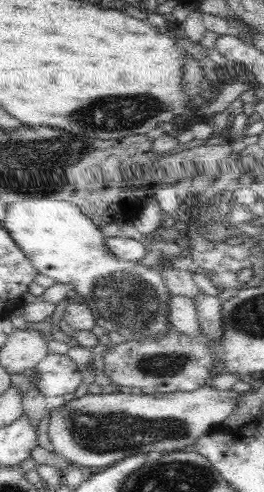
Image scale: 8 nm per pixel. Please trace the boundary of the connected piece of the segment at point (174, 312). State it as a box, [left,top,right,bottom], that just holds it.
[168,295,201,337]

